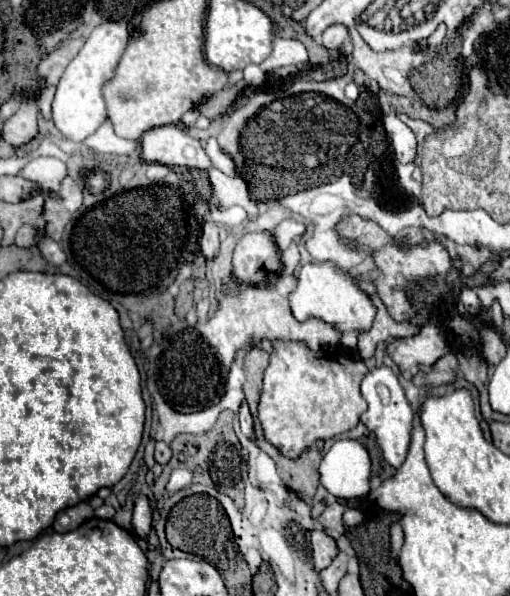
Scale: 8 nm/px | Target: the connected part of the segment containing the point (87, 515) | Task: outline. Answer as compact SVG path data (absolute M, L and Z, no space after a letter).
M80 503L80 505L60 511L52 523L52 529L56 533L68 533L92 517L94 517L94 509L90 507L90 503Z

